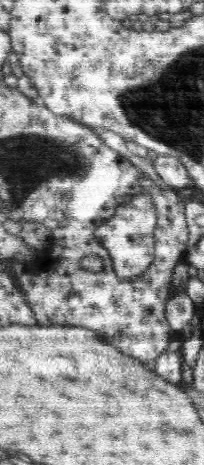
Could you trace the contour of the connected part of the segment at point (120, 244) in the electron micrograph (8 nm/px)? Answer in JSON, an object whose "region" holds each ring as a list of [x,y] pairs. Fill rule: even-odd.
{"region":[[[142,193],[125,198],[116,213],[104,224],[96,227],[95,239],[105,247],[113,260],[116,277],[126,281],[138,279],[154,262],[154,230],[157,226],[157,209],[152,195]]]}

